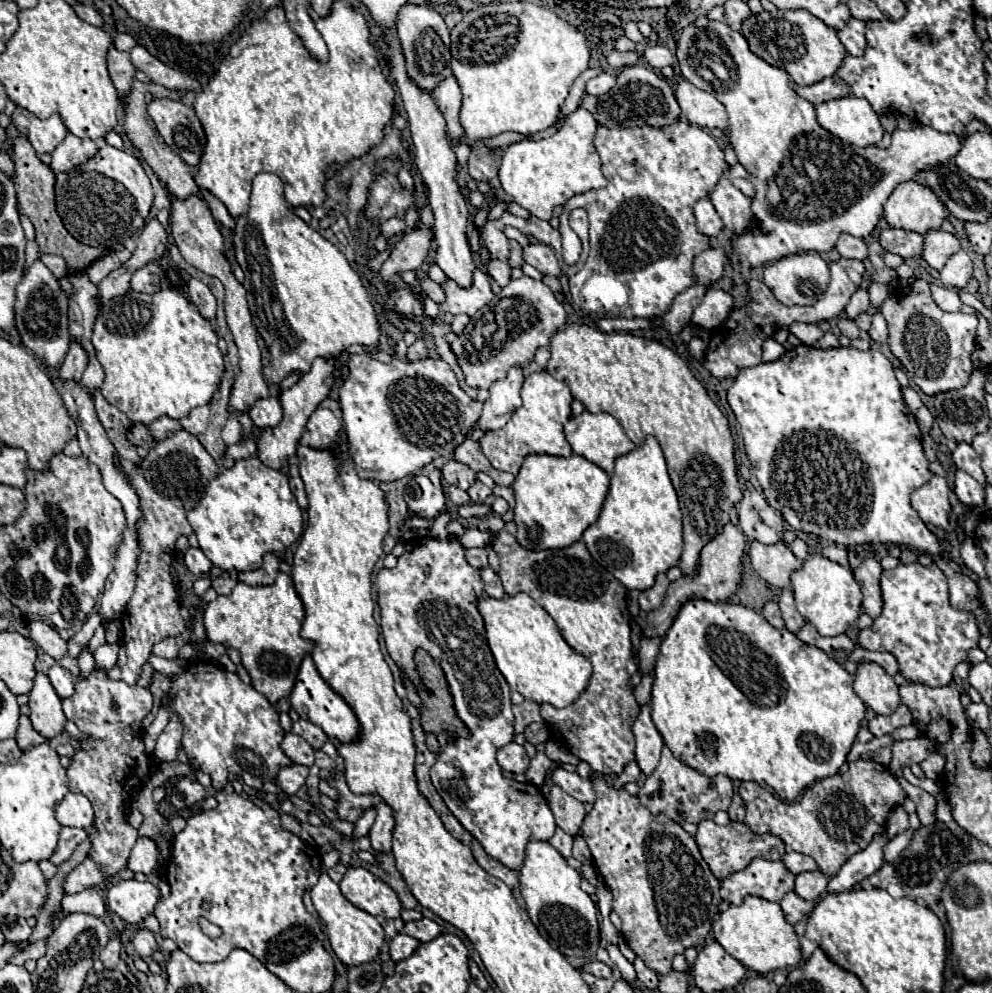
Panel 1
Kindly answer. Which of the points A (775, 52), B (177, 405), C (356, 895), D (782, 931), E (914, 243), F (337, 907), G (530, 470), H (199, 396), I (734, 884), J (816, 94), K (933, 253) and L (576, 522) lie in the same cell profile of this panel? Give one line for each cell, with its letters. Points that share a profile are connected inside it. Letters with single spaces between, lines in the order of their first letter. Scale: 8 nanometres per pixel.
A
B H
C
D
E
F
G L
I
J
K

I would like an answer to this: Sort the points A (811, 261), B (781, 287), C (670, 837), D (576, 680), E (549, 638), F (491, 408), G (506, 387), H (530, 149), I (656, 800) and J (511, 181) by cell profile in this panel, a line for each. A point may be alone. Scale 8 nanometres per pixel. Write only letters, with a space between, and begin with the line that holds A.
A B
C
D E
F G
H J
I

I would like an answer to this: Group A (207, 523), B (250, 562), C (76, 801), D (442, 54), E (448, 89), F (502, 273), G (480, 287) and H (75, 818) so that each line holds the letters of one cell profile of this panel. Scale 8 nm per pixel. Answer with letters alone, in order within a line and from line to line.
A B
C H
D
E
F
G

